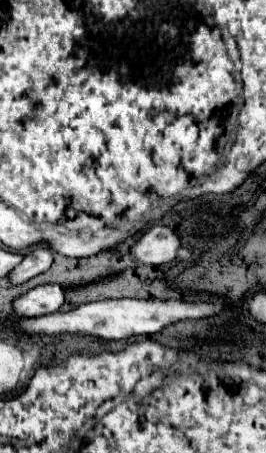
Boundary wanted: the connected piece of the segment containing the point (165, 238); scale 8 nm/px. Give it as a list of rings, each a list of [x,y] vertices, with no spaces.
[[[154,225],[140,235],[140,241],[132,245],[132,255],[140,263],[156,267],[174,261],[182,245],[182,239],[172,229]]]

